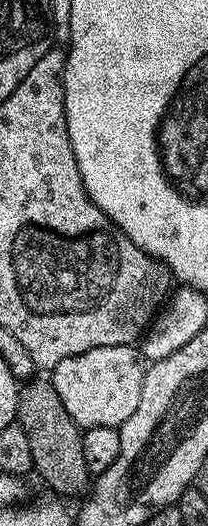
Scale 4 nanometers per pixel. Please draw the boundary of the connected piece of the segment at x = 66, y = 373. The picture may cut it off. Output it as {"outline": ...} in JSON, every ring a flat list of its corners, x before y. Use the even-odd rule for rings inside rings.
{"outline":[[131,344,98,346,94,350,86,350,86,354,62,358,62,362,51,369,50,379,54,390,58,390,58,398,62,398,62,406,66,406,66,414,74,418,81,430,94,426,119,429,126,418,138,410,145,367,141,353]]}

